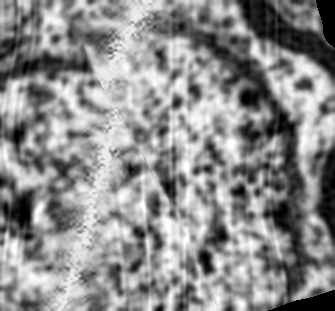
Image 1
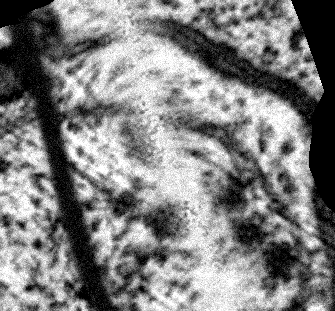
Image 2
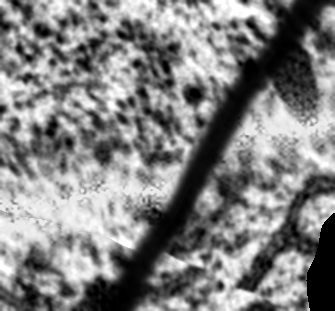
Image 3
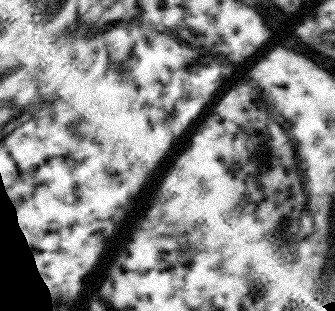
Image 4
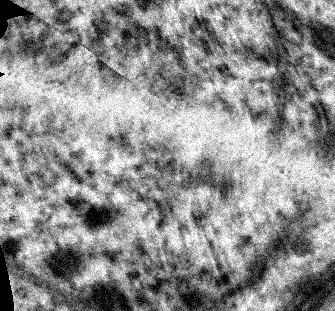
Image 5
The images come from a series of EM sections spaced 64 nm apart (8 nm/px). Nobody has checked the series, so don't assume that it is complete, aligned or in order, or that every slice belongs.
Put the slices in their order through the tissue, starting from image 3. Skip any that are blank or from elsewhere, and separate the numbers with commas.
3, 2, 4, 5, 1

